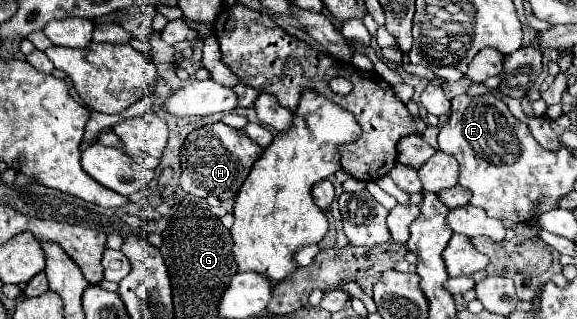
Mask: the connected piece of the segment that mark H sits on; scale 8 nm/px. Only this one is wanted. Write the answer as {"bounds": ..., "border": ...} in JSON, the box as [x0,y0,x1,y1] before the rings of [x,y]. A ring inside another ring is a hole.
{"bounds":[180,123,262,201],"border":[[[212,123],[204,125],[196,131],[192,131],[180,151],[182,159],[182,175],[180,175],[180,187],[194,195],[194,197],[218,197],[220,201],[224,199],[234,199],[246,181],[246,177],[252,171],[252,165],[256,163],[256,157],[262,155],[262,147],[252,143],[244,131],[232,129],[224,123]]]}

